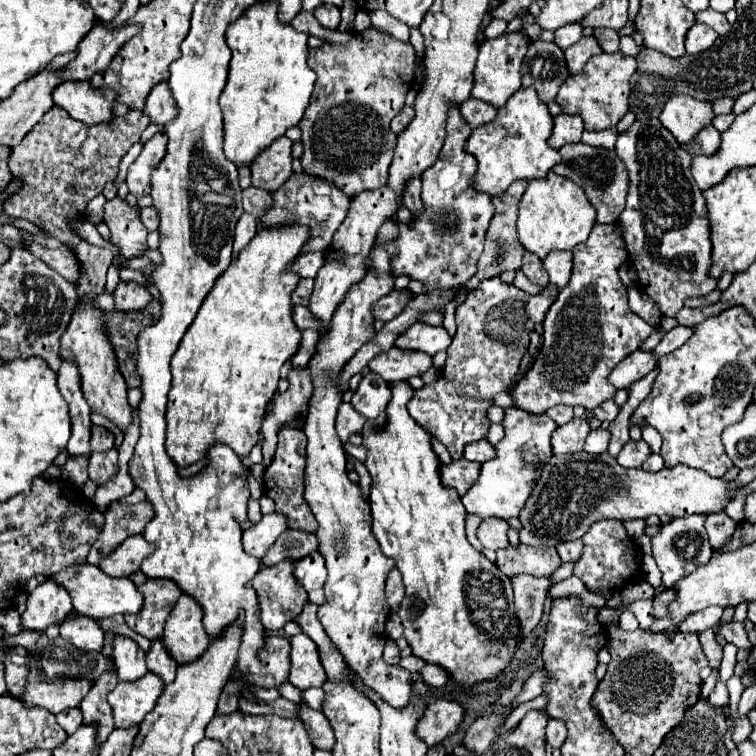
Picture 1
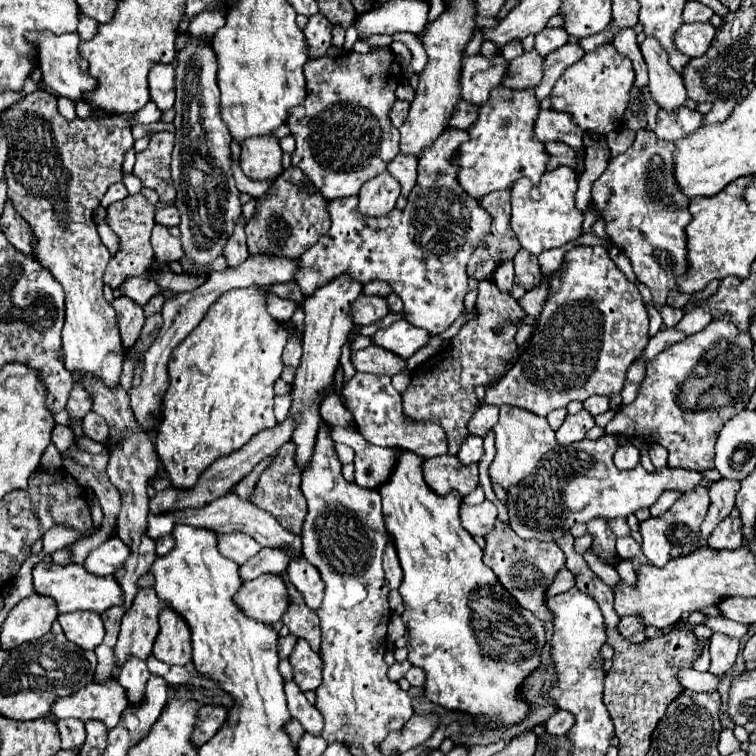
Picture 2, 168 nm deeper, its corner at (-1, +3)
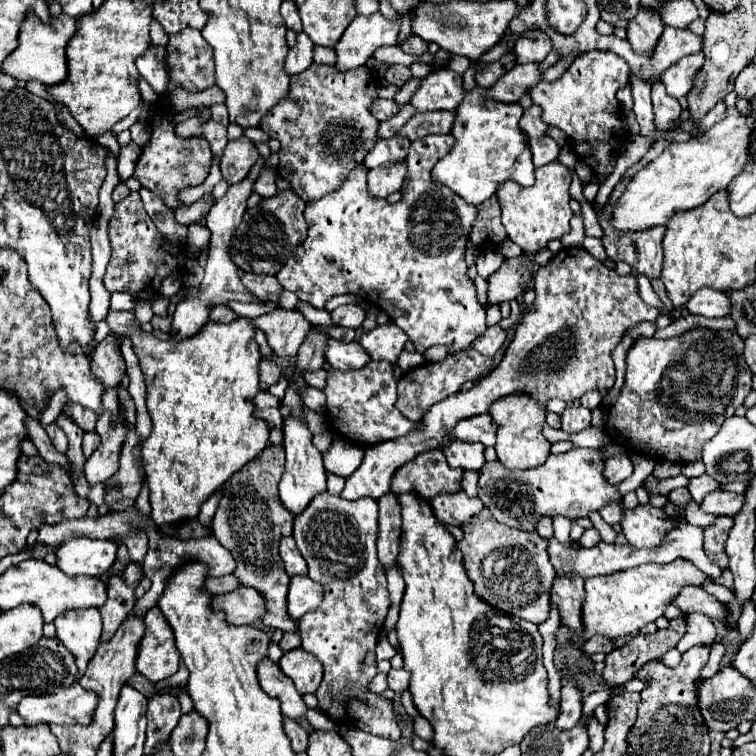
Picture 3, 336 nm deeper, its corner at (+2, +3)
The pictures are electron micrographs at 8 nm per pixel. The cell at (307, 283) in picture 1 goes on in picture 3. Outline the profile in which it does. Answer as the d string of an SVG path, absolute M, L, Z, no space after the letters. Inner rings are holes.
M243 274L241 282L245 284L245 288L255 294L261 300L271 300L271 302L279 302L281 292L285 290L279 282L277 276L269 276L269 274Z

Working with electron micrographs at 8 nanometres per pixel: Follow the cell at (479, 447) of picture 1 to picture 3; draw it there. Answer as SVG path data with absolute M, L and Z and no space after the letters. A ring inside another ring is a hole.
M451 442L443 454L447 456L447 462L451 468L463 468L463 470L479 470L483 460L483 446L481 444L467 444L467 442Z

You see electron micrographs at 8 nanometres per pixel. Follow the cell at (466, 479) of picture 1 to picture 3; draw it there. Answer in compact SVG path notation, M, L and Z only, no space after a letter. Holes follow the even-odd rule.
M427 450L401 466L391 484L393 494L415 490L421 498L429 500L437 494L455 494L463 490L463 470L451 468L441 450Z

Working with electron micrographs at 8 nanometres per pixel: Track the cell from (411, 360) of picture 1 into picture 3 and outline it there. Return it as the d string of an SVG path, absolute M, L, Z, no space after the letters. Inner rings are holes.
M329 340L329 346L325 350L325 360L337 370L353 370L371 362L371 358L365 356L365 350L361 350L361 344L355 340L349 344L343 344L339 340Z

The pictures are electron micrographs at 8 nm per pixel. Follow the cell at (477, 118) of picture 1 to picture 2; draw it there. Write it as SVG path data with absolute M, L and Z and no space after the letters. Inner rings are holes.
M460 100L448 120L448 126L450 128L460 128L460 130L466 130L472 120L476 120L476 114L478 114L478 106L472 106L470 102L464 102Z

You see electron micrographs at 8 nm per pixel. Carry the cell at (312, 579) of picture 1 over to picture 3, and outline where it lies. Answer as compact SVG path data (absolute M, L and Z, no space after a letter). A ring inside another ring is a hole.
M309 576L291 578L287 608L293 620L299 620L305 612L315 610L323 600L323 586L313 582Z

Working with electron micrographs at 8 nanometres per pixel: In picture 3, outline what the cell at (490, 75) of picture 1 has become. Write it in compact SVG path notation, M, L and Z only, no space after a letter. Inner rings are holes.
M435 70L423 78L419 90L411 98L411 104L417 112L455 110L463 98L463 74L457 74L453 70Z

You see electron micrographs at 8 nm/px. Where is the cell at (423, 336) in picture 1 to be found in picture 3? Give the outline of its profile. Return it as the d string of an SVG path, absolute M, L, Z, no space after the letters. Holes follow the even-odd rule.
M387 322L363 334L359 344L371 354L373 360L387 360L391 364L397 364L399 354L403 352L407 340L409 338L405 338L405 332L397 324Z

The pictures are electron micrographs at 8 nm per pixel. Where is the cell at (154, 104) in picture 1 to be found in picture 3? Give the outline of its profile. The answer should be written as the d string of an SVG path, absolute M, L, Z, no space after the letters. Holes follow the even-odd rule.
M151 46L147 54L137 58L139 74L151 84L151 88L163 96L169 88L169 66L167 66L167 50L163 46Z

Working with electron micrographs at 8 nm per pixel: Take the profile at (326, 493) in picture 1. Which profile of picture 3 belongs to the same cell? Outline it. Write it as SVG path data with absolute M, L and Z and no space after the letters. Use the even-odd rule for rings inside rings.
M321 492L295 518L293 538L309 566L309 578L325 588L319 608L299 618L301 648L315 654L325 670L323 682L315 692L319 700L317 710L335 722L345 722L363 732L399 740L401 728L395 718L393 700L369 690L377 674L377 638L391 606L387 598L385 568L375 548L377 500L359 498L349 502L341 496Z

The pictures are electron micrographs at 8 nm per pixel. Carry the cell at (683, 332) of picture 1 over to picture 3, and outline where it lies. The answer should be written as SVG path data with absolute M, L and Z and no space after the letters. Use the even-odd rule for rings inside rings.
M701 288L697 294L693 294L687 302L689 314L699 314L705 318L721 318L727 316L731 308L731 302L725 292L713 290L713 288Z

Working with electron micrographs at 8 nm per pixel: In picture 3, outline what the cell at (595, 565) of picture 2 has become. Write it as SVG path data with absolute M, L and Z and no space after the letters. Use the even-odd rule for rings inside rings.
M553 518L555 538L557 538L563 546L573 548L573 546L575 546L575 542L573 542L573 540L571 540L571 536L569 536L569 526L571 526L571 520L567 520L567 518Z

